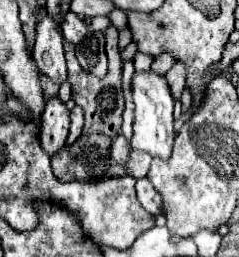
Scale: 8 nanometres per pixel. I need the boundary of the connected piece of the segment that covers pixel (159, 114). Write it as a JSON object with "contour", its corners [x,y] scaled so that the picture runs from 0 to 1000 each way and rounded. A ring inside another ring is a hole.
{"contour":[[[640,272],[615,280],[565,280],[548,311],[548,374],[556,374],[556,537],[548,576],[623,591],[632,607],[707,615],[724,576],[724,374],[707,319],[682,288],[657,288]]]}

